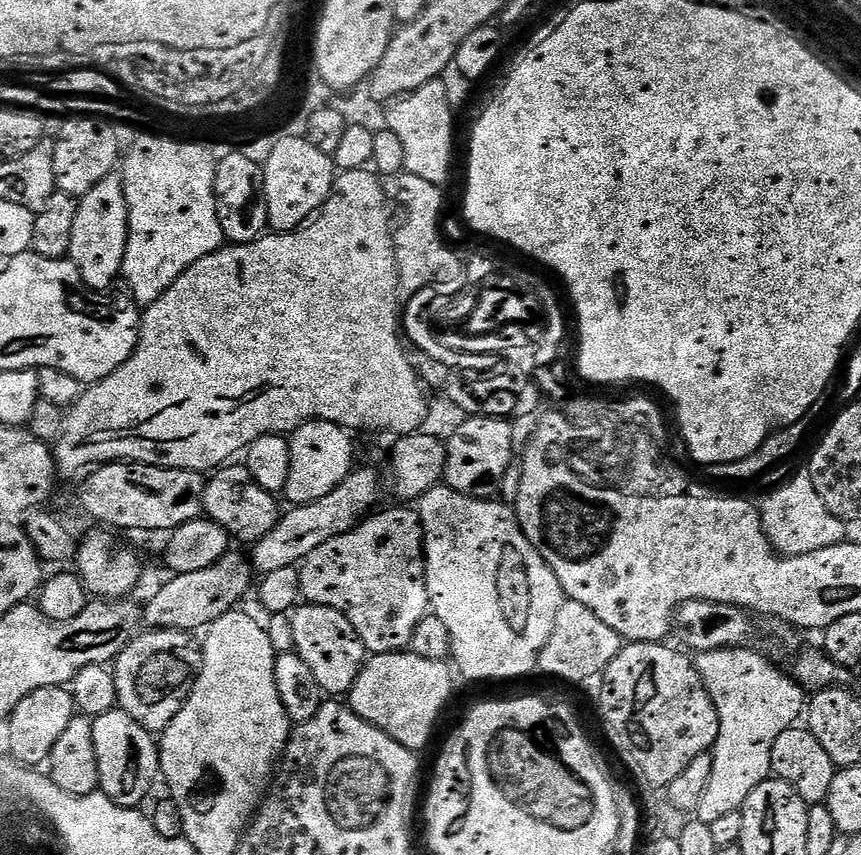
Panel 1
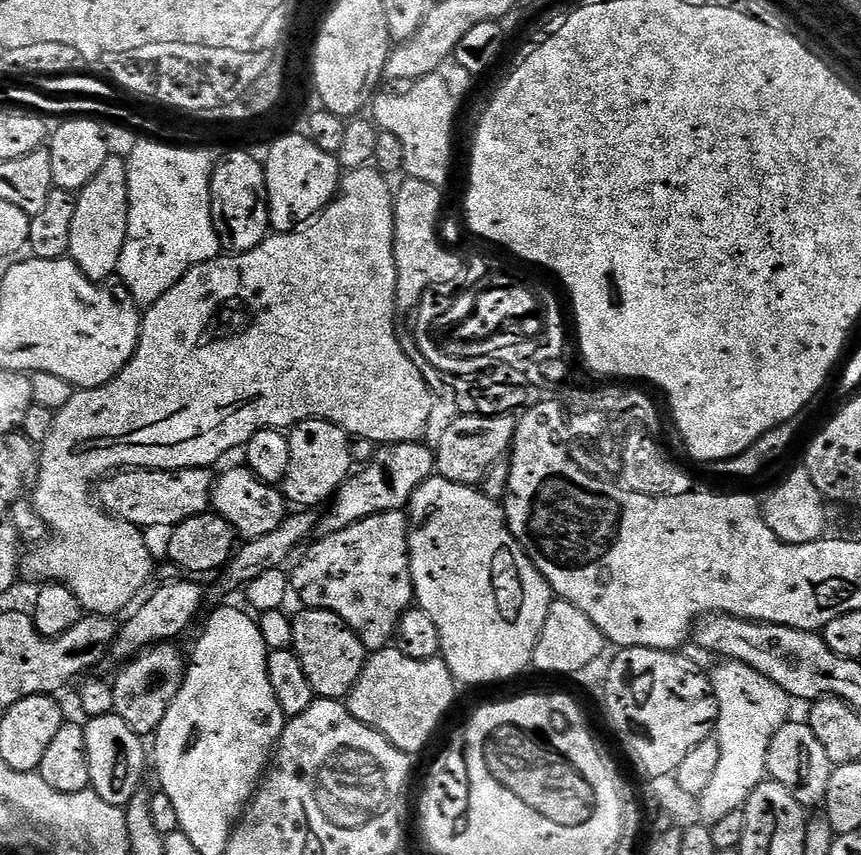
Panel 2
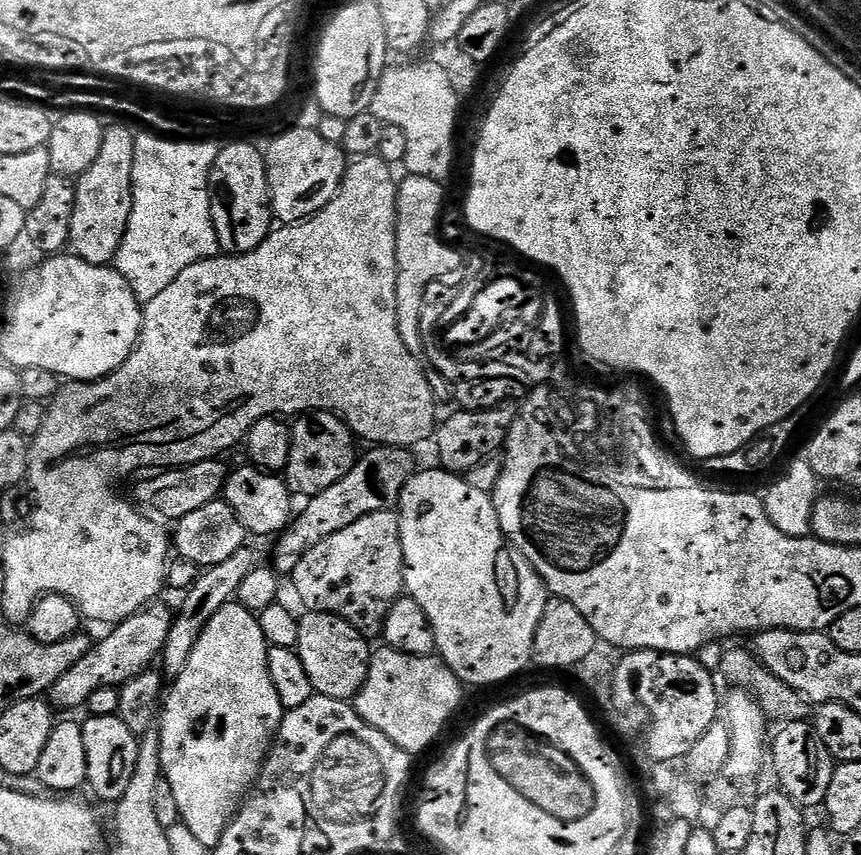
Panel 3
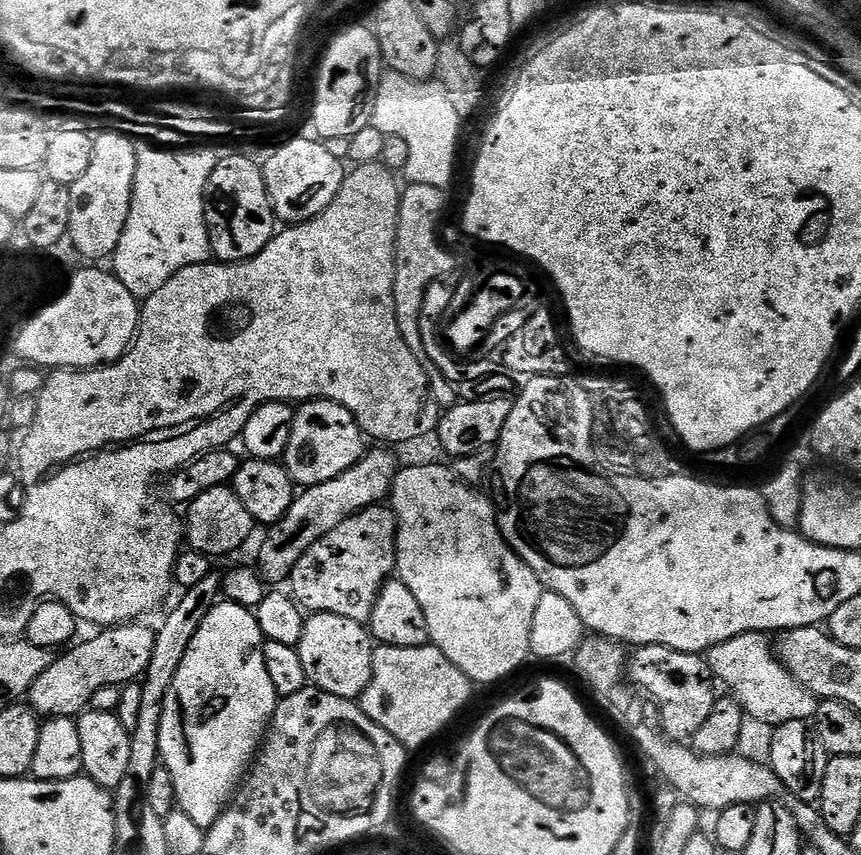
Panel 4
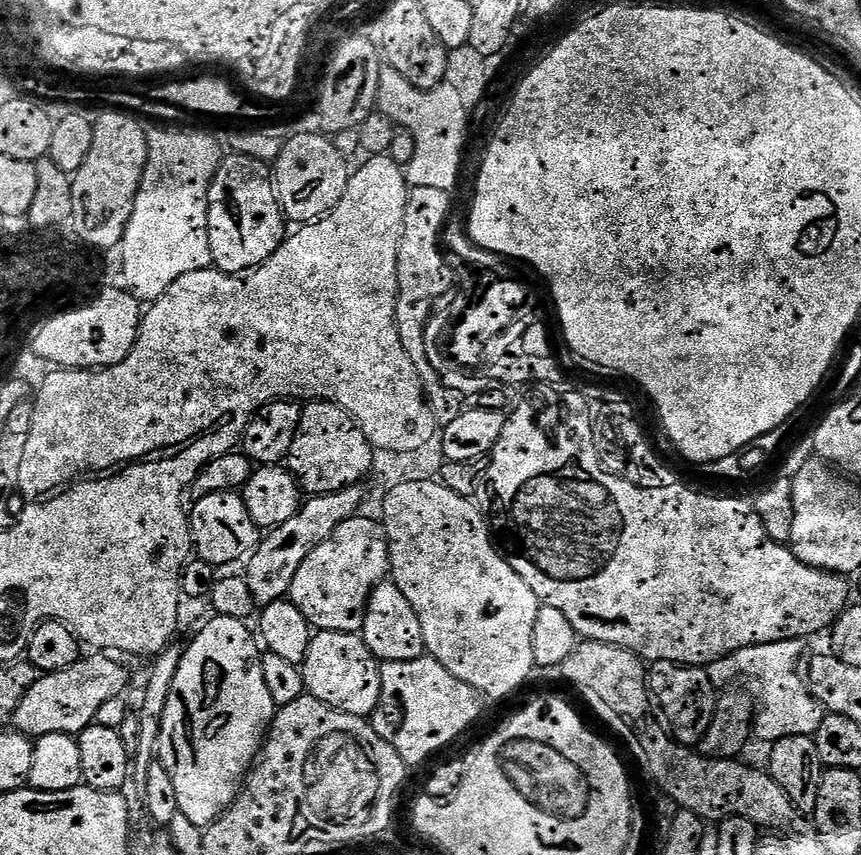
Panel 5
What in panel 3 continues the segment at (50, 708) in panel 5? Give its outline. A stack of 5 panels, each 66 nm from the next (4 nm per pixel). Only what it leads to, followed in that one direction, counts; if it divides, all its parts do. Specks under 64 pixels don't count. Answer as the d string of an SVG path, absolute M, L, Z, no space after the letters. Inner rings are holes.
M161 602L135 612L130 618L121 620L111 629L112 632L105 640L100 640L89 647L88 652L58 682L54 682L50 689L50 700L57 709L76 708L87 705L90 694L102 686L119 686L125 684L132 676L145 671L152 659L159 657L164 650L164 643L170 634L173 609L168 609Z

